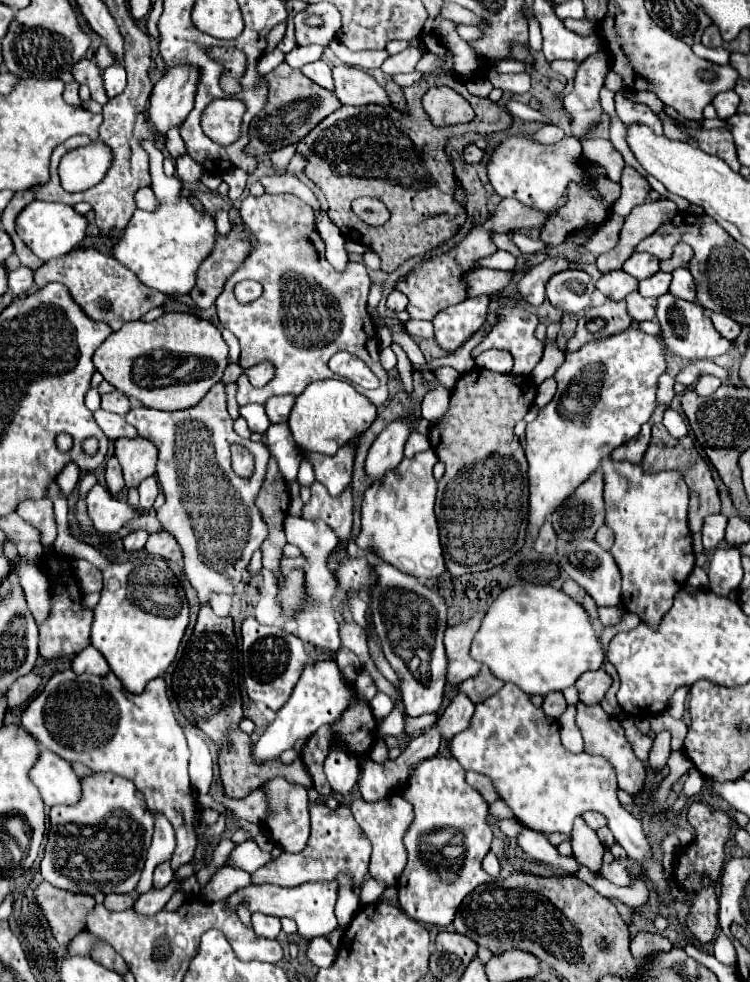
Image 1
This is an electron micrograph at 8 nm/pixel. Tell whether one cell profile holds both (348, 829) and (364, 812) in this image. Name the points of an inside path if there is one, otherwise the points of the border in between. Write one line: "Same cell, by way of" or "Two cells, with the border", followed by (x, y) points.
Two cells, with the border (350, 807), (355, 821), (361, 827), (362, 834), (370, 841), (370, 846), (372, 847), (368, 876)

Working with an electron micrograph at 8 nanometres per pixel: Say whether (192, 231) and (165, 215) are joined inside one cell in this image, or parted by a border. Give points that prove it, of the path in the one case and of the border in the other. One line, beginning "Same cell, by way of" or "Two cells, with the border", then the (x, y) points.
Same cell, by way of (181, 217)

